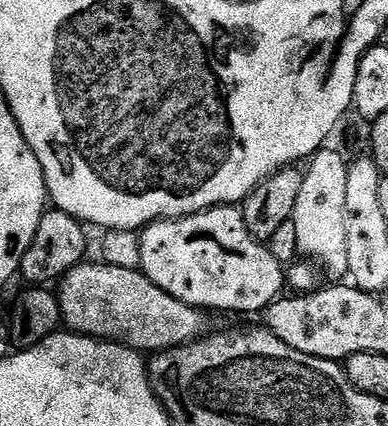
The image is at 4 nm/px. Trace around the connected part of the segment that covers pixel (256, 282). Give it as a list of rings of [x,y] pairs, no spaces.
[[[213,207],[185,219],[158,219],[140,232],[140,270],[163,293],[209,311],[264,312],[287,287],[287,271],[245,224],[241,207]]]

